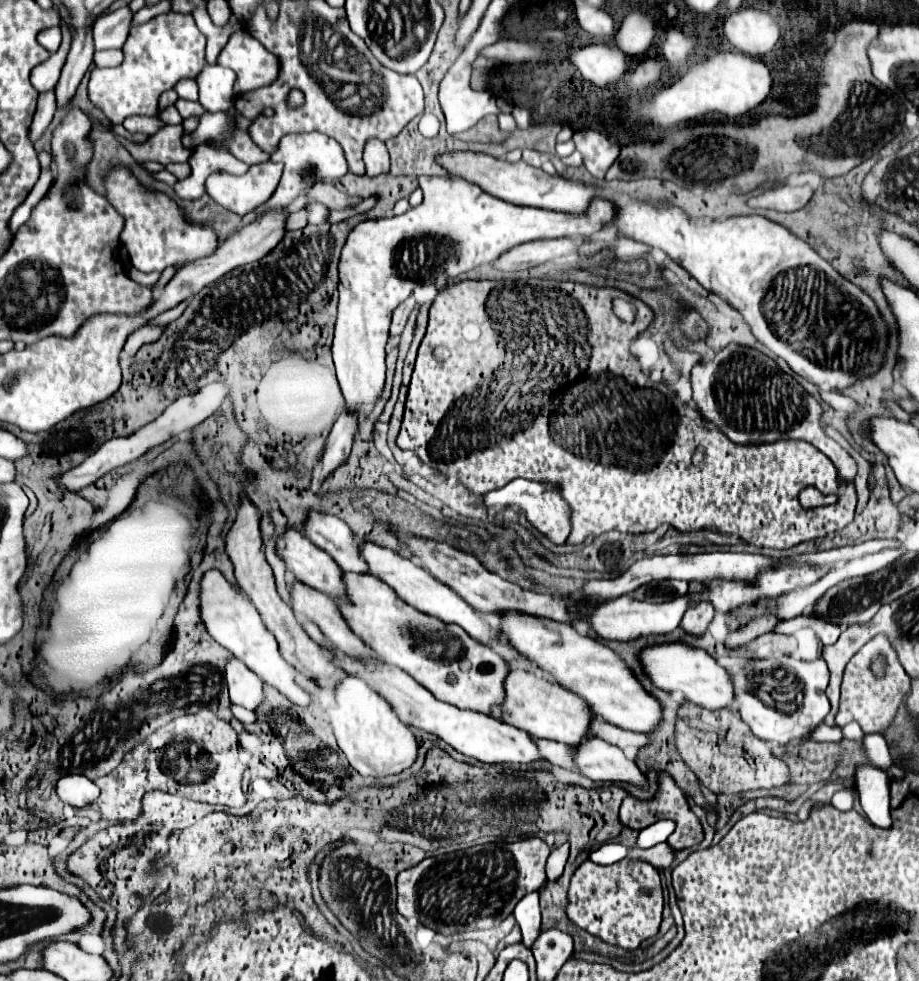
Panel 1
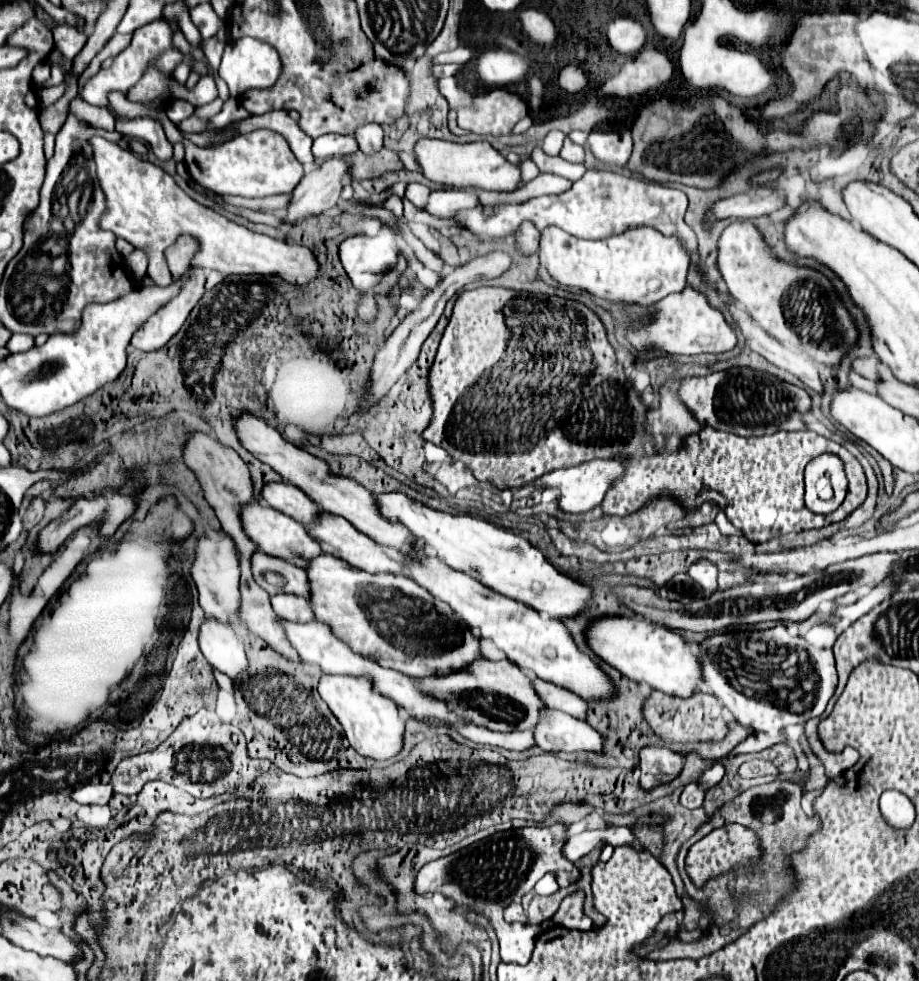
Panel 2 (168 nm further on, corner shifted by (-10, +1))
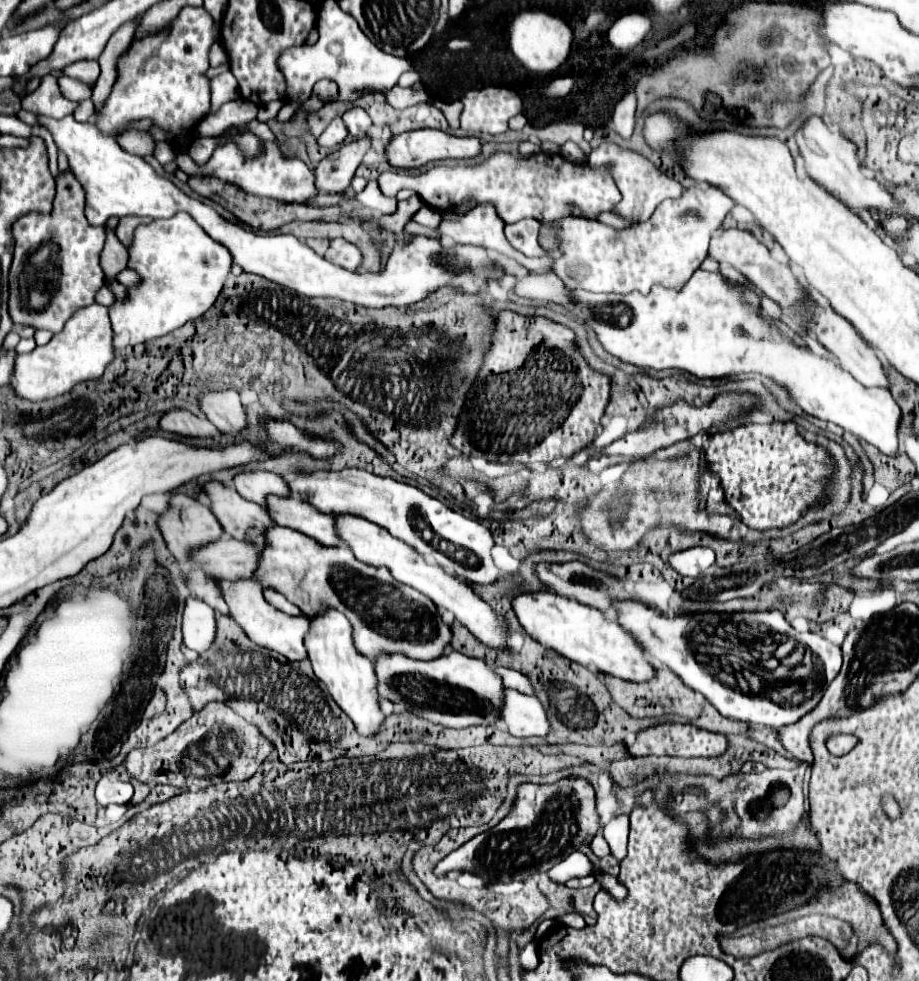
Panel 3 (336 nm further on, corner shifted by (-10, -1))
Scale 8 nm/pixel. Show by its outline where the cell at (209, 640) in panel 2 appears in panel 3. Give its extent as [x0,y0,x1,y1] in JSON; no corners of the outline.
[184,597,216,653]

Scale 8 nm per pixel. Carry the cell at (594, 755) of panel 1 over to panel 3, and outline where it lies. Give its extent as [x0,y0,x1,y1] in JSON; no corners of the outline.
[502,689,550,737]

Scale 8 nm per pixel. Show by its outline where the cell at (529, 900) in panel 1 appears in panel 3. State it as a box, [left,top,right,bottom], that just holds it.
[548,851,592,883]

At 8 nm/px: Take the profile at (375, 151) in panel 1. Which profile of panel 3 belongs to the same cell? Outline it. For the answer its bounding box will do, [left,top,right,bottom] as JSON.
[342,107,372,137]

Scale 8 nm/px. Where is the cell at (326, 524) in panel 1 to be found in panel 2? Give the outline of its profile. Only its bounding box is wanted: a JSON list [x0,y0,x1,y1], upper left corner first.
[260,481,320,527]

